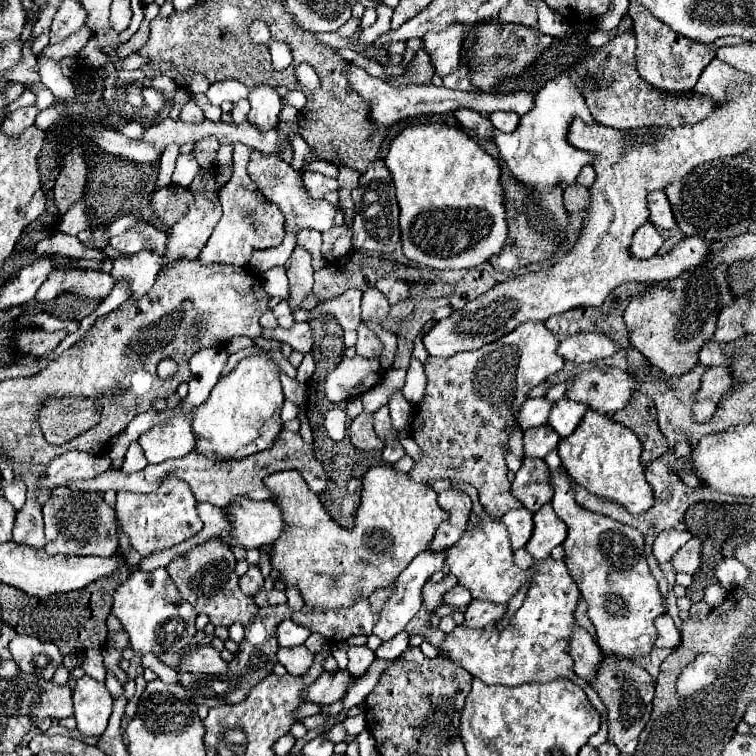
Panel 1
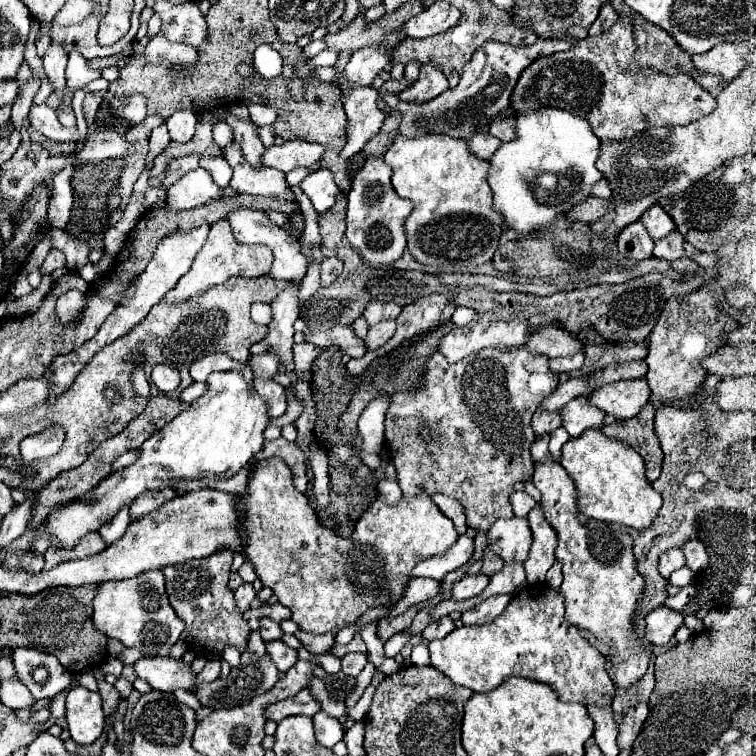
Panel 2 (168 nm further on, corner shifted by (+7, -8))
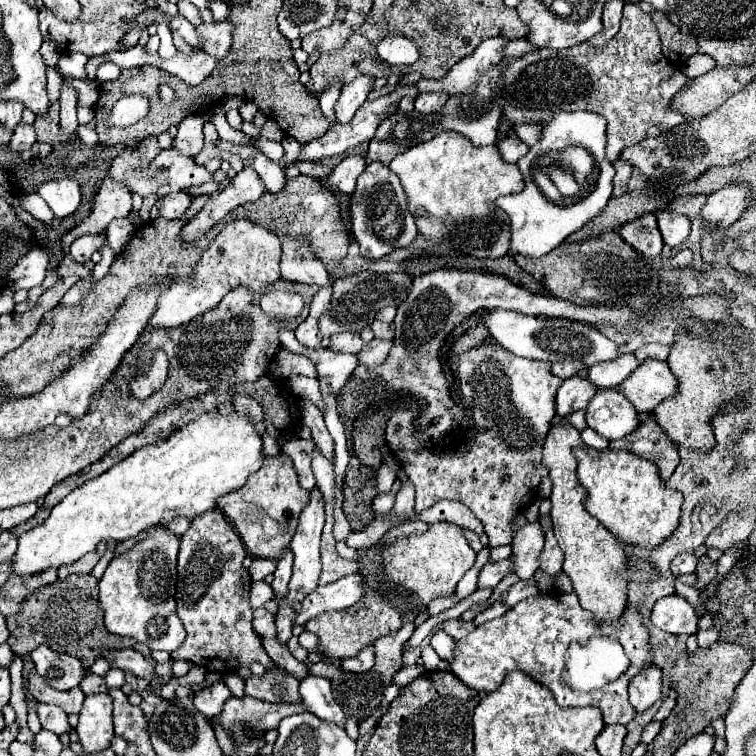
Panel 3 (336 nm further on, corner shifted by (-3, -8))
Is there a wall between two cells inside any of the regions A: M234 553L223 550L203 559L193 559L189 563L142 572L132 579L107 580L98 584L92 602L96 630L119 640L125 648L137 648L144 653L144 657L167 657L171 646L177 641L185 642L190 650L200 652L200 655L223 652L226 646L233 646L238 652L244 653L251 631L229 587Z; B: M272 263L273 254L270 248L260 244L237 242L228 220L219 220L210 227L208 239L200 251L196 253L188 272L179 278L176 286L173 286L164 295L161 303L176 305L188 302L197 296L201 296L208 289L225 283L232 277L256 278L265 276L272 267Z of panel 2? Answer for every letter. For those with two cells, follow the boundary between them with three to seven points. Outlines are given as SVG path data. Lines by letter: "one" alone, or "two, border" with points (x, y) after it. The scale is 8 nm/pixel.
A: two, border (162, 569), (169, 604), (184, 625), (178, 638), (179, 640)
B: one

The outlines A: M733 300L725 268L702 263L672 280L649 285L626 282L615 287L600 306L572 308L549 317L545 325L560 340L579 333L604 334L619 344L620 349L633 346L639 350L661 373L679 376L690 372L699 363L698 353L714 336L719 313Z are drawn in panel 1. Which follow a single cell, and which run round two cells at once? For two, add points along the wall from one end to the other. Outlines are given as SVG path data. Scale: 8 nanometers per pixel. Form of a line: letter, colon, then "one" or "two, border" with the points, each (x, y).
A: two, border (649, 286), (628, 301), (622, 315), (631, 345)

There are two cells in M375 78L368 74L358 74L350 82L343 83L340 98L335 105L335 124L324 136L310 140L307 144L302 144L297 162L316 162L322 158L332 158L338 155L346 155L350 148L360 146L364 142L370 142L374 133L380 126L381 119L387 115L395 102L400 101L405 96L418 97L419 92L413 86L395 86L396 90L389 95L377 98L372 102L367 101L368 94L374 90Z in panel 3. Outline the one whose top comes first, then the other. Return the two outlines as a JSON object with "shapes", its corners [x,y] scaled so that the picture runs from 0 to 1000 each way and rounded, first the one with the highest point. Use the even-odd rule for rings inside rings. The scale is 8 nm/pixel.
{"shapes":[[[[474,98],[463,108],[454,110],[450,130],[443,139],[443,160],[448,164],[459,163],[485,135],[487,124],[495,119],[496,103],[487,98]]],[[[525,112],[522,115],[524,119],[517,122],[515,126],[499,130],[492,135],[481,135],[463,161],[452,164],[443,161],[443,164],[438,168],[438,172],[434,172],[429,180],[410,185],[406,190],[399,190],[393,214],[418,214],[426,212],[426,209],[439,209],[447,205],[458,205],[463,196],[476,193],[476,190],[480,190],[481,188],[489,188],[495,176],[497,176],[500,167],[503,167],[505,155],[512,152],[522,135],[529,134],[536,127],[554,127],[554,122],[552,122],[550,116],[546,114]]]]}

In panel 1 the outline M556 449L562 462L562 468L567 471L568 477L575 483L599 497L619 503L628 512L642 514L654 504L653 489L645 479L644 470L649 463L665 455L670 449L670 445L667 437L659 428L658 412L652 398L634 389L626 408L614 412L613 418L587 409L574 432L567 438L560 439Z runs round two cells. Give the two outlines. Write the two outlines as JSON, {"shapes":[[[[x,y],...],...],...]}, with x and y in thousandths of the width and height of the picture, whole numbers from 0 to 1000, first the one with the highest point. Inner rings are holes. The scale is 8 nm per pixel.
{"shapes":[[[[839,515],[828,540],[812,545],[810,556],[828,563],[849,587],[847,608],[852,616],[880,602],[886,594],[872,566],[870,545],[860,524]]],[[[776,541],[759,571],[741,581],[735,594],[751,631],[779,651],[813,663],[837,680],[853,679],[864,669],[864,647],[853,634],[854,616],[847,608],[849,587],[824,561]]]]}

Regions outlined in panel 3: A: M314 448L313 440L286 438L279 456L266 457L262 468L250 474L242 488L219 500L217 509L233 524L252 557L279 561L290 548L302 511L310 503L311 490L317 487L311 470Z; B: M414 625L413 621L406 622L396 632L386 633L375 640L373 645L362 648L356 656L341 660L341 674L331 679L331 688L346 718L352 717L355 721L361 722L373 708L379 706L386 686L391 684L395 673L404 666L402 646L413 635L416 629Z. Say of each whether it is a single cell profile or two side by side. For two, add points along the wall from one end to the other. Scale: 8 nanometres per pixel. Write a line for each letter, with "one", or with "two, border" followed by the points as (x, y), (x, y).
A: two, border (282, 453), (291, 460), (298, 475), (299, 483), (310, 491)
B: two, border (373, 645), (374, 662), (372, 667), (364, 672), (341, 671)

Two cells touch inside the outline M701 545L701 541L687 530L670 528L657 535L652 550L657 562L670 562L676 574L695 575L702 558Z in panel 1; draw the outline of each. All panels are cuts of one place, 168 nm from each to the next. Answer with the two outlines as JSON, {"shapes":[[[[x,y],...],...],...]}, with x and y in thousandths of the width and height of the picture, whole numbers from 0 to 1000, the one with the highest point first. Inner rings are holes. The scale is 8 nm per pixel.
{"shapes":[[[[886,698],[874,702],[866,712],[862,722],[864,733],[872,746],[885,743],[890,737],[890,731],[901,726],[910,714],[918,712],[909,701],[898,701],[896,698]]],[[[922,710],[910,714],[901,726],[890,731],[886,745],[890,746],[890,754],[894,759],[913,759],[919,761],[926,749],[926,739],[929,738],[927,716]]]]}

